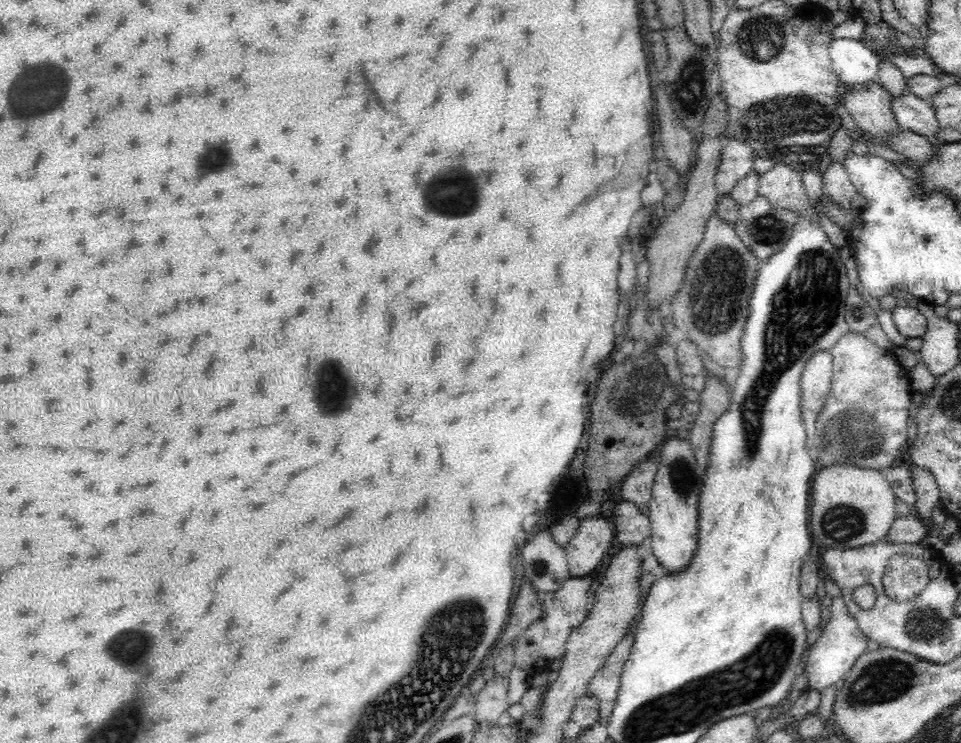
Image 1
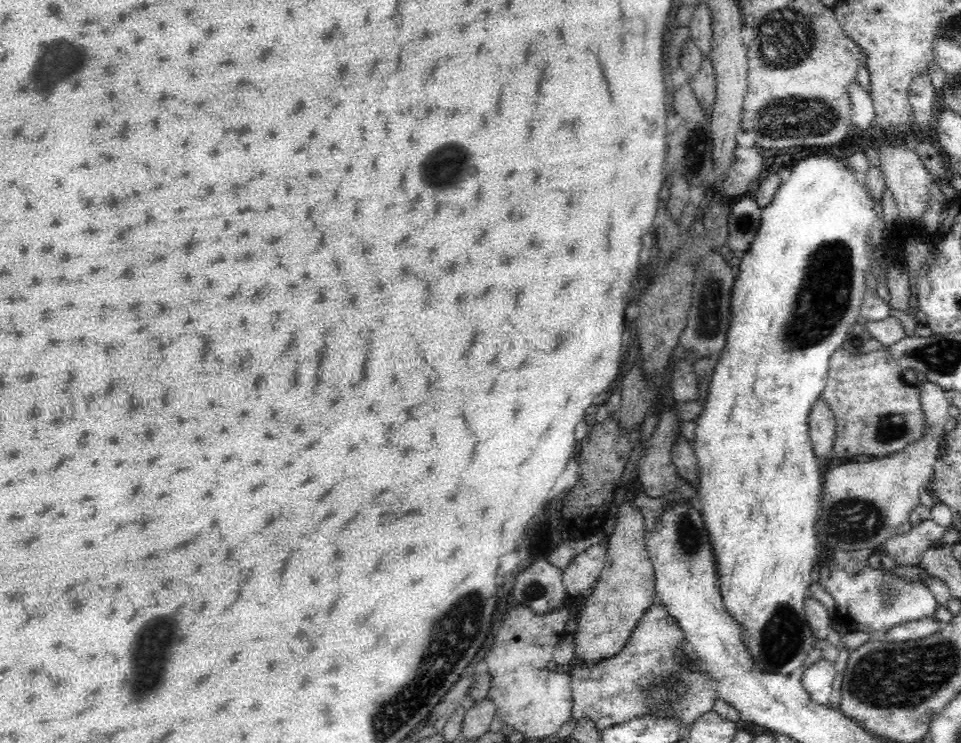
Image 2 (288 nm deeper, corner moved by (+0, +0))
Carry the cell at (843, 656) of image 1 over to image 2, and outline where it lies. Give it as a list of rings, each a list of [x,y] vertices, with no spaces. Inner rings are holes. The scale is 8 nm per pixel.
[[[824,658],[802,672],[802,686],[806,688],[806,692],[808,692],[812,702],[816,702],[820,706],[830,704],[828,698],[830,698],[830,692],[834,690],[832,688],[834,676],[838,676],[834,666]]]

